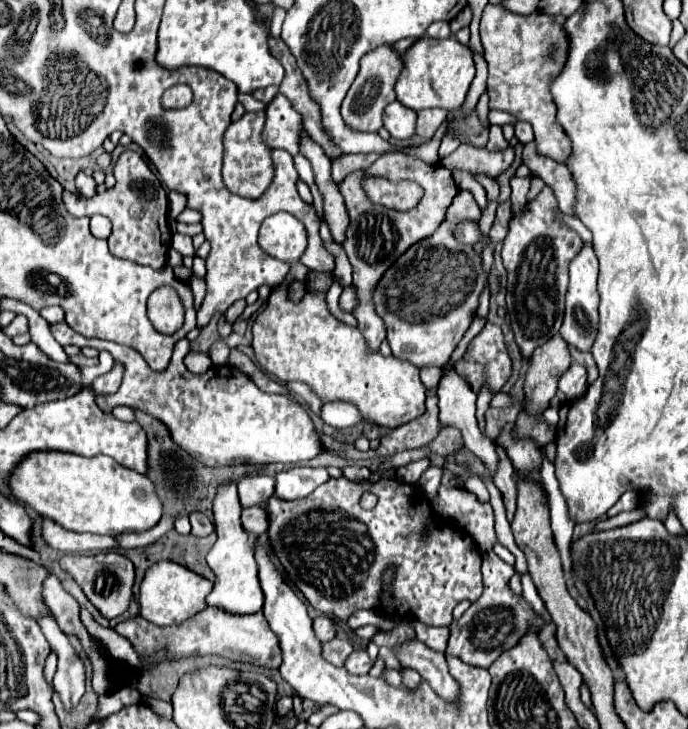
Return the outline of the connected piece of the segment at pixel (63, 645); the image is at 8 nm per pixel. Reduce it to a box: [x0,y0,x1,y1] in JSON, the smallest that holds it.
[38,611,86,711]

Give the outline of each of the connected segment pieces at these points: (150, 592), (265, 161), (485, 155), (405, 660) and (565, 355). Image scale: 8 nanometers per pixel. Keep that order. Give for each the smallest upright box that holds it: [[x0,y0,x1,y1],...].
[[140,561,212,625],[224,111,274,199],[444,145,515,177],[396,641,458,699],[524,335,570,415]]

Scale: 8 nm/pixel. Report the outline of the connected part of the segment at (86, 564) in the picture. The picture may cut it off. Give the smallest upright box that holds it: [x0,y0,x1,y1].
[60,551,136,619]

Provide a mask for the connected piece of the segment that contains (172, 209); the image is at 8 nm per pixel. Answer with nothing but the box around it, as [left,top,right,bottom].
[168,191,186,214]

